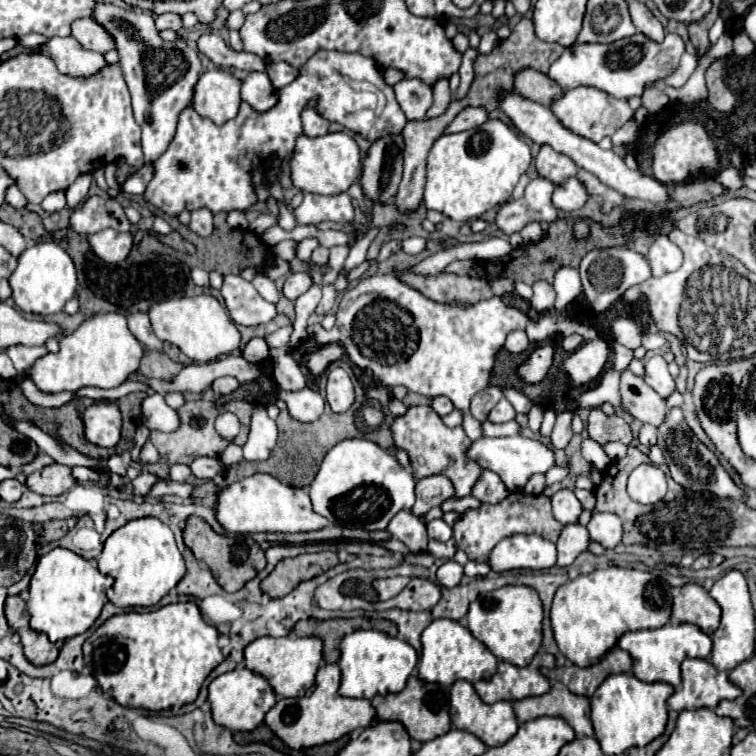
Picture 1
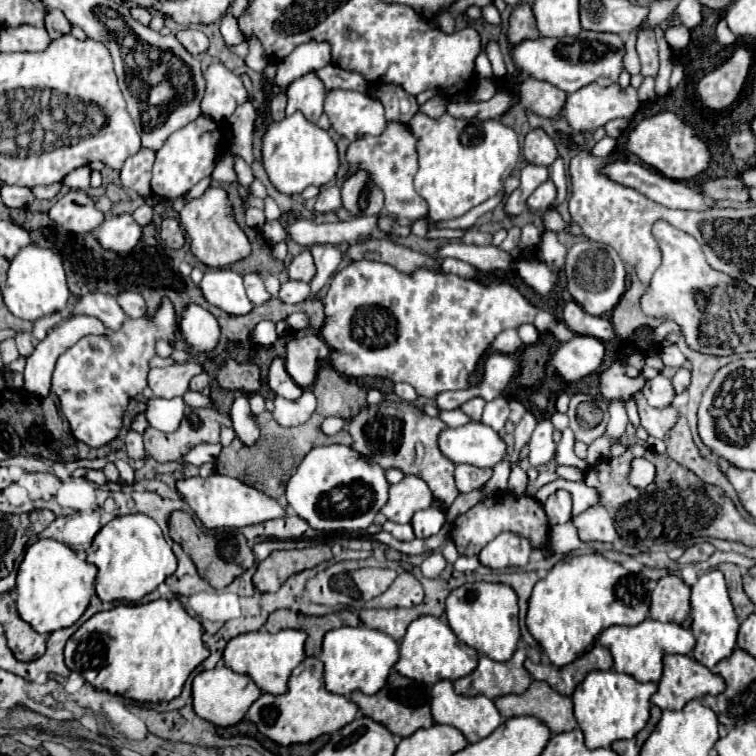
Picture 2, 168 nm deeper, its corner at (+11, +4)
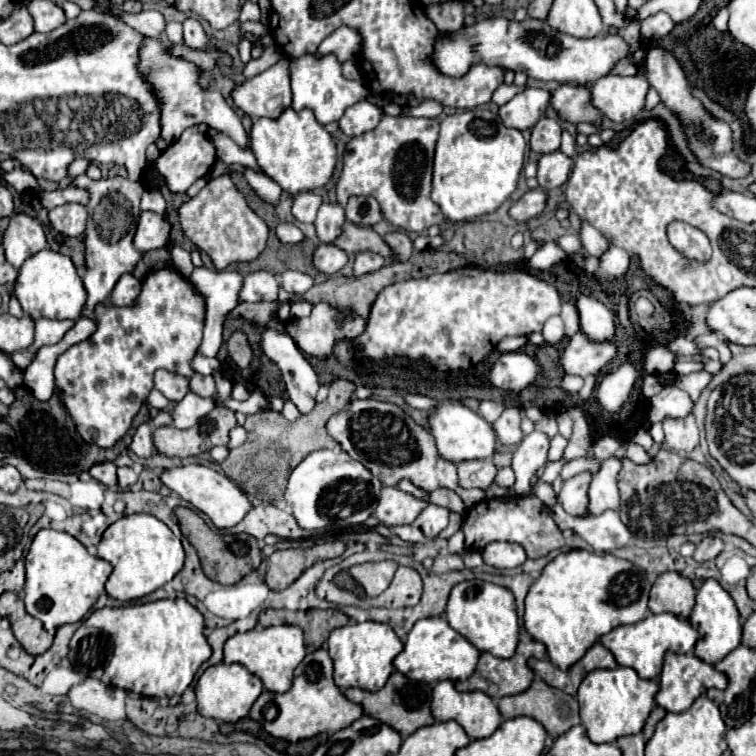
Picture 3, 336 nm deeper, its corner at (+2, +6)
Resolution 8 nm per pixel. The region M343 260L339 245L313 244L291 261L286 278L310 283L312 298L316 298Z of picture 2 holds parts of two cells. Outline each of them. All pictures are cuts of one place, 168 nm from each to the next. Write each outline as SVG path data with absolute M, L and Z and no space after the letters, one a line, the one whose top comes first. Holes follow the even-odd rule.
M328 243L313 244L307 249L311 251L317 270L310 283L312 298L316 298L324 285L330 281L331 276L336 273L341 261L344 260L343 252L339 245Z
M306 248L291 261L286 272L286 278L311 283L316 272L311 251Z

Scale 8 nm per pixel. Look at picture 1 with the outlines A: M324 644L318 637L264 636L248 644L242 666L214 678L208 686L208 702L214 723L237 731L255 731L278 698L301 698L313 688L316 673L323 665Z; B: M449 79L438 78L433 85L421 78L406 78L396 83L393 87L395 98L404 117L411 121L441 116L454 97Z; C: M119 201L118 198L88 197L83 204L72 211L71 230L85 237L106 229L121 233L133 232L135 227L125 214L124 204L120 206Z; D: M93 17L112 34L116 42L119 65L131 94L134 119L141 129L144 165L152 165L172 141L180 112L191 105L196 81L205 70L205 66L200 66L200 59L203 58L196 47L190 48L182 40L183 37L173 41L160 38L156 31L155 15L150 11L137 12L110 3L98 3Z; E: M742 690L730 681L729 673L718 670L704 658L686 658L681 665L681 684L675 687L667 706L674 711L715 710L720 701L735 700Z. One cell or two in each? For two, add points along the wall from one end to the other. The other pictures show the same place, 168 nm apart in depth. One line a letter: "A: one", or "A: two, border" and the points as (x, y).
A: two, border (242, 666), (244, 665), (259, 673), (269, 683), (273, 692), (278, 697)
B: two, border (433, 85), (433, 101), (424, 114), (425, 118)
C: one
D: one
E: one

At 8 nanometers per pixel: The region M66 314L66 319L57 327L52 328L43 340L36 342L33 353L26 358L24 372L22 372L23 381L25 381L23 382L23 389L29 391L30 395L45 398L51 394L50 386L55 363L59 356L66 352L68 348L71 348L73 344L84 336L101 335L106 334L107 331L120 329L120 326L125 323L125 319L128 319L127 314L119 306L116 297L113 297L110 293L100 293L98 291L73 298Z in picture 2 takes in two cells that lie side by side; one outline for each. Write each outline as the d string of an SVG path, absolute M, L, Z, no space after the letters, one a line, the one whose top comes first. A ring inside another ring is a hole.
M98 291L73 298L66 314L68 317L87 315L99 318L107 331L120 329L120 326L125 323L125 319L128 319L116 297L110 293Z
M77 315L73 317L66 317L61 324L52 328L51 331L45 335L43 340L36 342L33 353L26 358L24 364L23 374L23 389L29 391L30 395L34 395L39 398L45 398L50 395L50 386L52 380L53 370L55 363L59 359L62 353L66 352L68 348L71 348L73 344L81 340L84 336L88 335L101 335L106 334L107 329L104 323L93 316Z

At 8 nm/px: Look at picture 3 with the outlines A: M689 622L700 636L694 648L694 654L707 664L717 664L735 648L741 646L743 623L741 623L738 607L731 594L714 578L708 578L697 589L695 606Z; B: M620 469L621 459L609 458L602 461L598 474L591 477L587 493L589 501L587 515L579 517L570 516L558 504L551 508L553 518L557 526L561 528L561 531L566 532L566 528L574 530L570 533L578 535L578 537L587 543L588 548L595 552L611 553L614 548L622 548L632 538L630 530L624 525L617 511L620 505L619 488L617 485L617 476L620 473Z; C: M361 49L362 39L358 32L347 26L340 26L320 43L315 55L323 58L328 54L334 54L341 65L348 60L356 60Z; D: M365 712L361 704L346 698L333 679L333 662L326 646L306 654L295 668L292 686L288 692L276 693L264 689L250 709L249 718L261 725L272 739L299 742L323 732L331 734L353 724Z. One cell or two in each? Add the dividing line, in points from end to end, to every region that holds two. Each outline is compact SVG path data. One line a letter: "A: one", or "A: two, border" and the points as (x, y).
A: one
B: two, border (616, 510), (606, 509), (600, 514), (587, 515)
C: one
D: one

